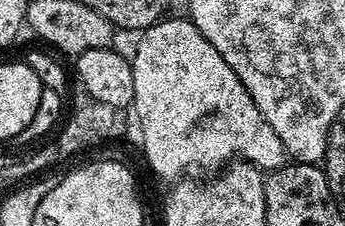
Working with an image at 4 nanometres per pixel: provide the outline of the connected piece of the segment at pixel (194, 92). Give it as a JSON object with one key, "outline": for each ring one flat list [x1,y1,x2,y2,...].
{"outline":[[164,18,144,30,136,39,139,41,135,44,135,56,130,57,135,95,133,116,139,119,139,128,143,131,143,156,148,166,161,179,170,182,186,177,190,168,219,170,238,160,253,164,260,170,283,167,289,160,285,146,281,146,281,138,273,134,273,126,265,122,261,110,257,110,241,78,229,70,229,62,213,50,195,23,190,18,182,19]]}

